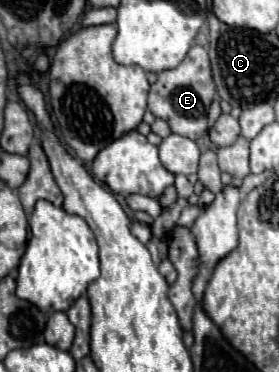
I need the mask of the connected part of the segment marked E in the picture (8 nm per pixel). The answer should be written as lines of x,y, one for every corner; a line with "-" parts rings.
194,44
180,66
160,72
156,84
152,84
148,94
148,110
170,124
174,134
186,136
190,140
198,140
208,130
208,108
212,98
216,96
216,88
210,74
210,60
204,46

